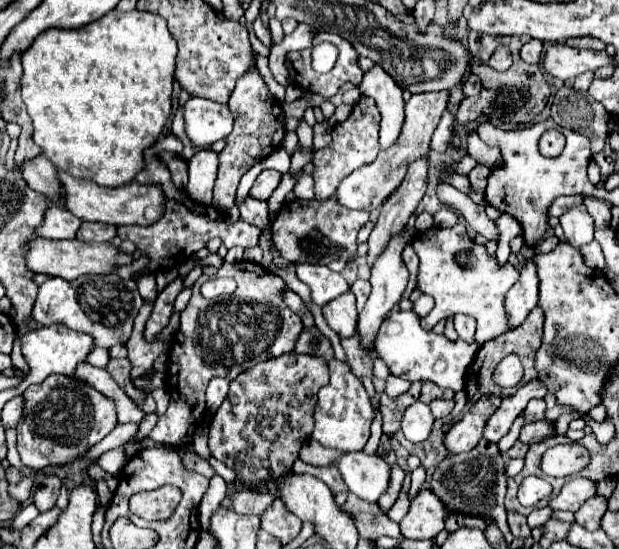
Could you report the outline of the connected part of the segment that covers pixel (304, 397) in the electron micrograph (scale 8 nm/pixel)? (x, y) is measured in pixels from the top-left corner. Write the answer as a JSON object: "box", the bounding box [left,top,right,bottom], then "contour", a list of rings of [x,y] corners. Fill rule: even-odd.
{"box":[209,352,329,486],"contour":[[[287,352],[283,356],[271,358],[267,362],[259,362],[253,368],[245,370],[231,382],[229,394],[221,408],[215,412],[213,422],[209,426],[209,448],[211,454],[225,462],[239,474],[239,480],[245,486],[267,486],[277,476],[287,474],[291,464],[299,458],[299,450],[305,438],[311,436],[313,430],[313,410],[315,410],[315,394],[321,386],[327,384],[329,368],[327,360],[309,354]]]}

